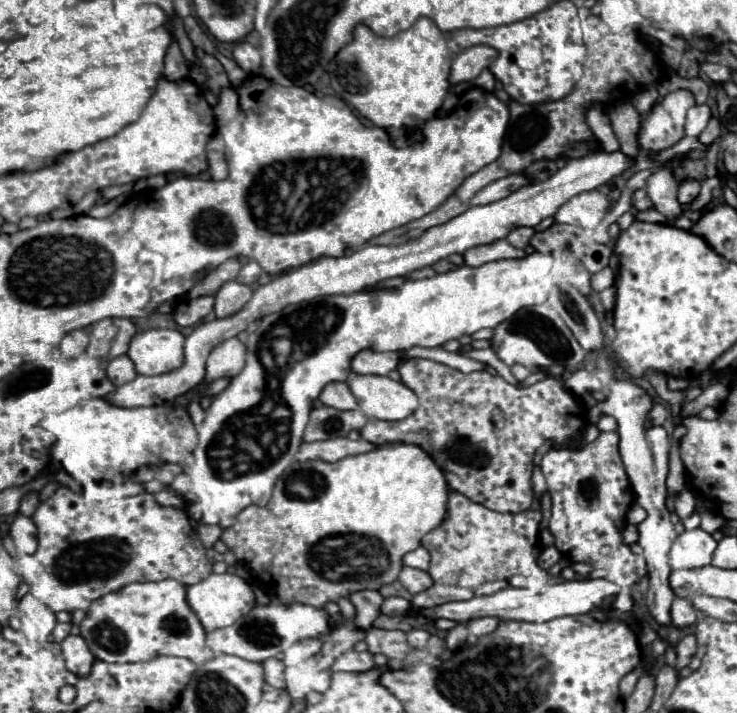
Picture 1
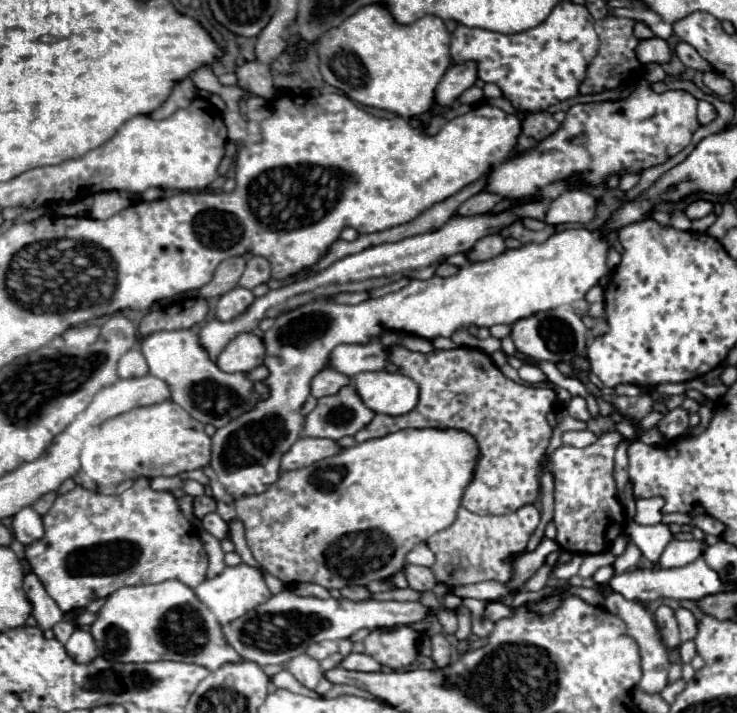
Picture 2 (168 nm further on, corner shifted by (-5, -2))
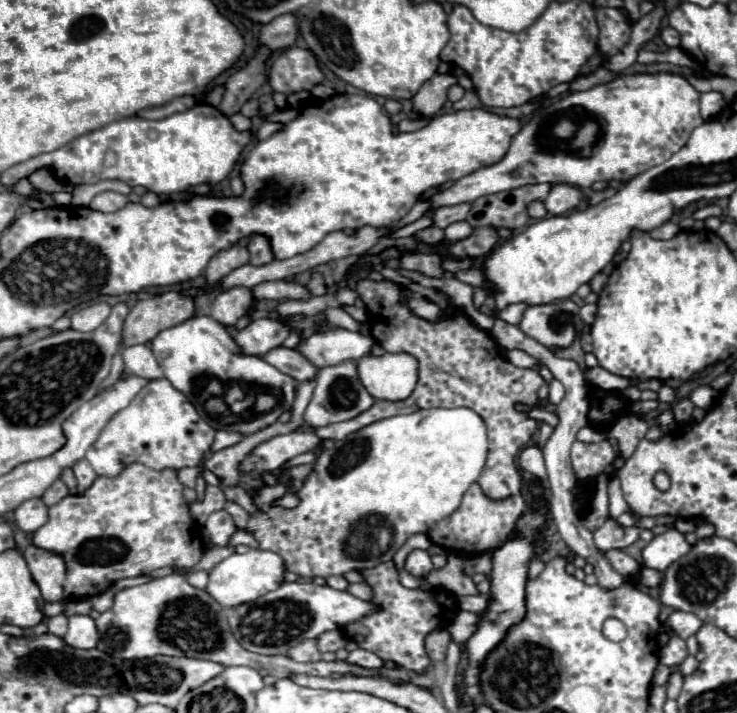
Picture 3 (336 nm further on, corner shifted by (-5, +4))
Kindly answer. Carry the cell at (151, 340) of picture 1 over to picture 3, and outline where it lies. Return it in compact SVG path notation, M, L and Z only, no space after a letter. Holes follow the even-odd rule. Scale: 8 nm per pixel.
M194 315L176 327L164 329L152 339L150 347L164 377L190 397L190 403L212 429L250 435L278 421L284 411L292 411L298 381L264 359L242 353L232 333L212 317ZM234 389L242 389L244 395L232 401L230 393Z

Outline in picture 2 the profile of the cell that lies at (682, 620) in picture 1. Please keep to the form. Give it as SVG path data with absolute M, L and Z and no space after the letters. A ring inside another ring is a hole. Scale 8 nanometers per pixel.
M680 607L676 611L676 619L678 619L678 625L680 625L680 637L682 637L682 641L694 639L698 629L696 629L696 617L692 615L692 611Z

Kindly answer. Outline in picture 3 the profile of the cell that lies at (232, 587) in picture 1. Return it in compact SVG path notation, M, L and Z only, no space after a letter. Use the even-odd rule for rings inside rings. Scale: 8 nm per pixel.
M250 549L248 553L240 555L234 553L228 559L220 561L214 569L210 569L210 581L206 591L224 607L238 607L242 603L256 601L260 595L274 591L284 581L284 559L278 553L264 551L264 549Z

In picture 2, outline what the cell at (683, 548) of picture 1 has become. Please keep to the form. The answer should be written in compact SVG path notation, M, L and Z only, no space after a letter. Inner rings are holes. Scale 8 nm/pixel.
M672 539L668 543L668 547L664 549L662 553L662 559L660 559L660 567L662 569L672 569L672 567L684 567L692 561L696 561L700 555L704 555L706 551L706 541L704 539L692 539L692 541L678 541L678 539Z

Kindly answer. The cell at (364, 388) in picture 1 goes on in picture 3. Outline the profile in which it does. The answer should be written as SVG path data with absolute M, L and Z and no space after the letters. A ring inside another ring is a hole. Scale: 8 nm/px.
M384 353L380 357L366 355L358 361L358 375L362 385L374 399L400 401L406 399L418 383L418 361L410 353Z

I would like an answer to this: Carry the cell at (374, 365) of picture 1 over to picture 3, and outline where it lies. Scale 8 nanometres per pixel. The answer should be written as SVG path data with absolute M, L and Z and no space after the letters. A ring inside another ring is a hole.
M330 327L330 331L312 333L308 339L302 339L296 347L316 369L338 365L346 359L360 359L372 347L372 337L364 337L356 331L342 327Z

